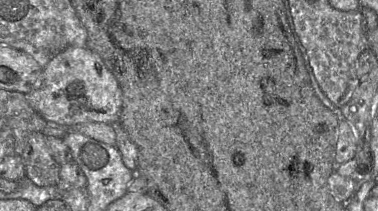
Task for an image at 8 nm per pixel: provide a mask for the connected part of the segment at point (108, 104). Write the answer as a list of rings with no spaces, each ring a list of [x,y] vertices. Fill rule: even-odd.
[[[69,47],[43,68],[42,84],[26,93],[31,107],[48,123],[76,126],[87,122],[114,124],[120,121],[122,92],[101,57],[86,47]]]

